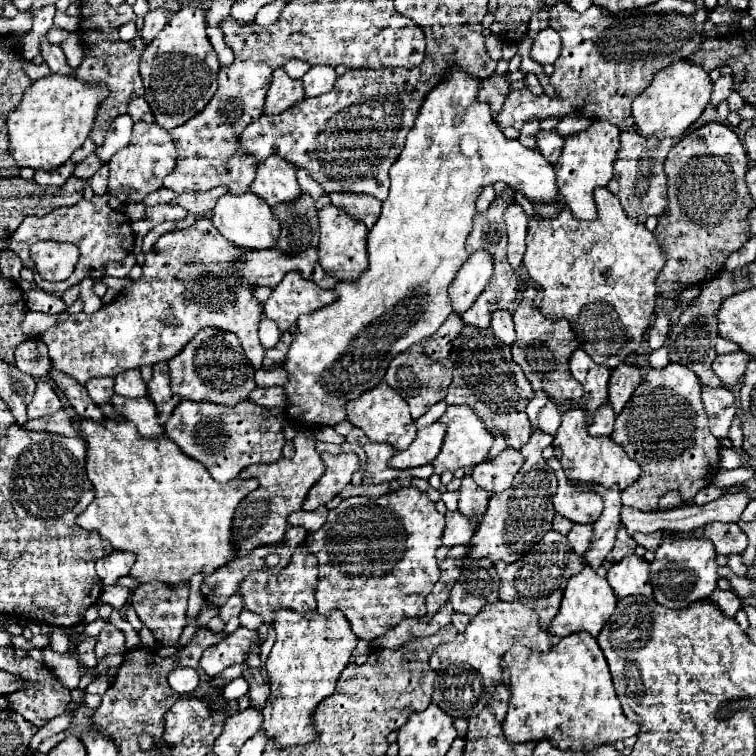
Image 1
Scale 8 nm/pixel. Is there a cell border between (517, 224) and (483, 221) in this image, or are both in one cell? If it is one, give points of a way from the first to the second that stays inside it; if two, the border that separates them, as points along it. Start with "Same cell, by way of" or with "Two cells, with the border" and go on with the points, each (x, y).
Two cells, with the border (507, 261), (508, 235), (507, 226), (504, 220), (504, 214), (506, 213), (506, 210), (509, 209), (509, 207), (515, 203)

